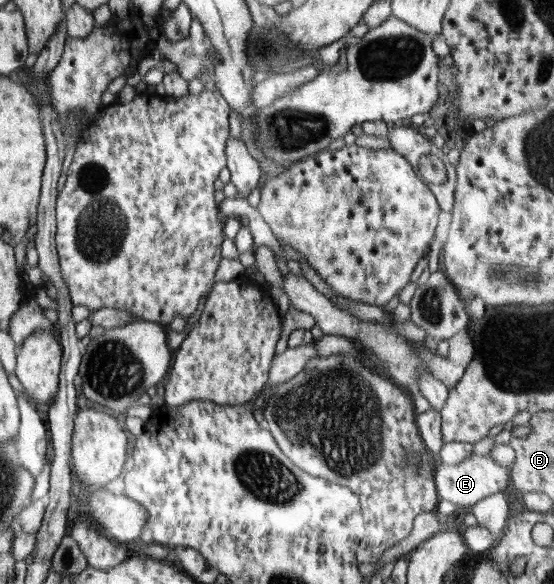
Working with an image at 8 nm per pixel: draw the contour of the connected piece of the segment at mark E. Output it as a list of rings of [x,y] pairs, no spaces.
[[[471,454],[459,464],[445,464],[435,461],[434,479],[439,500],[453,502],[455,506],[476,505],[492,494],[504,491],[509,484],[509,470],[499,466],[490,454]]]

